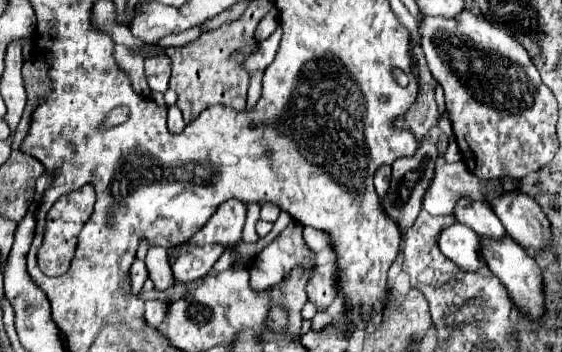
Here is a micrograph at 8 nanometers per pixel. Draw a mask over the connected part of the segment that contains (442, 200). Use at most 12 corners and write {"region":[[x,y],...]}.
{"region":[[463,162],[437,164],[423,208],[453,216],[461,198],[521,192],[519,180],[479,180]]}

